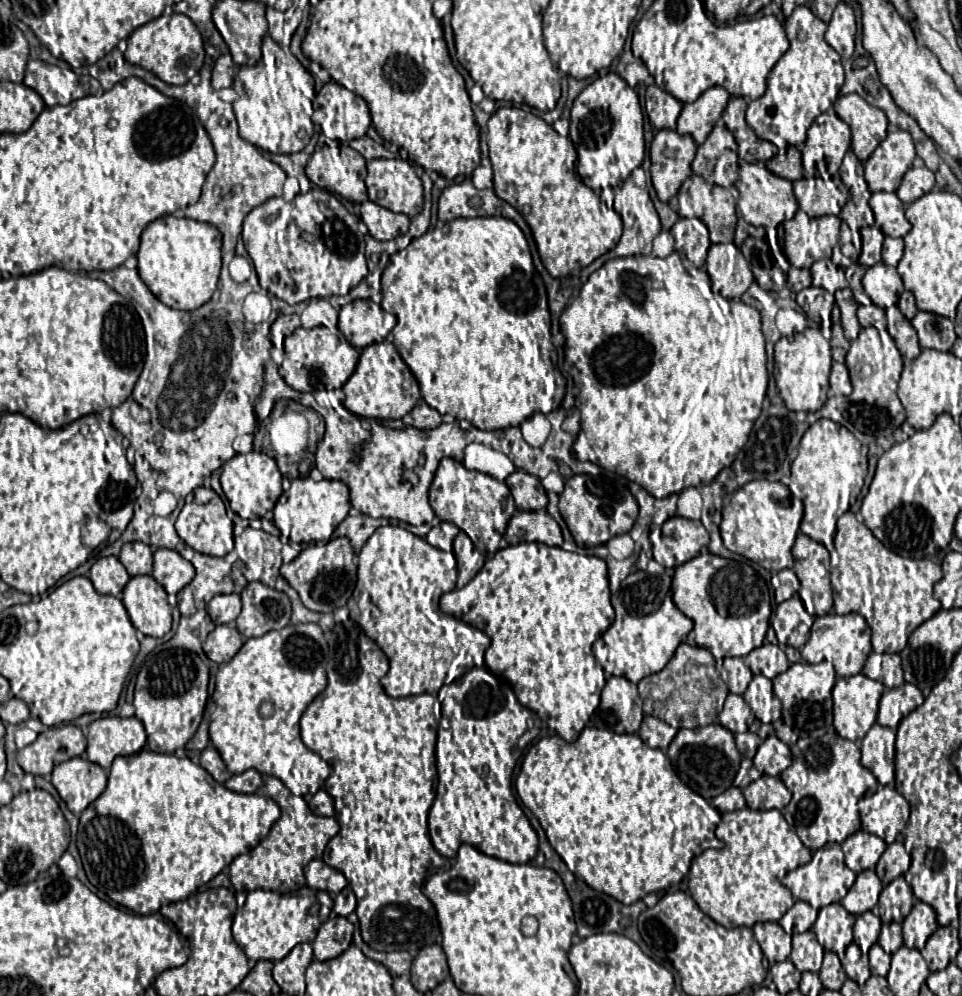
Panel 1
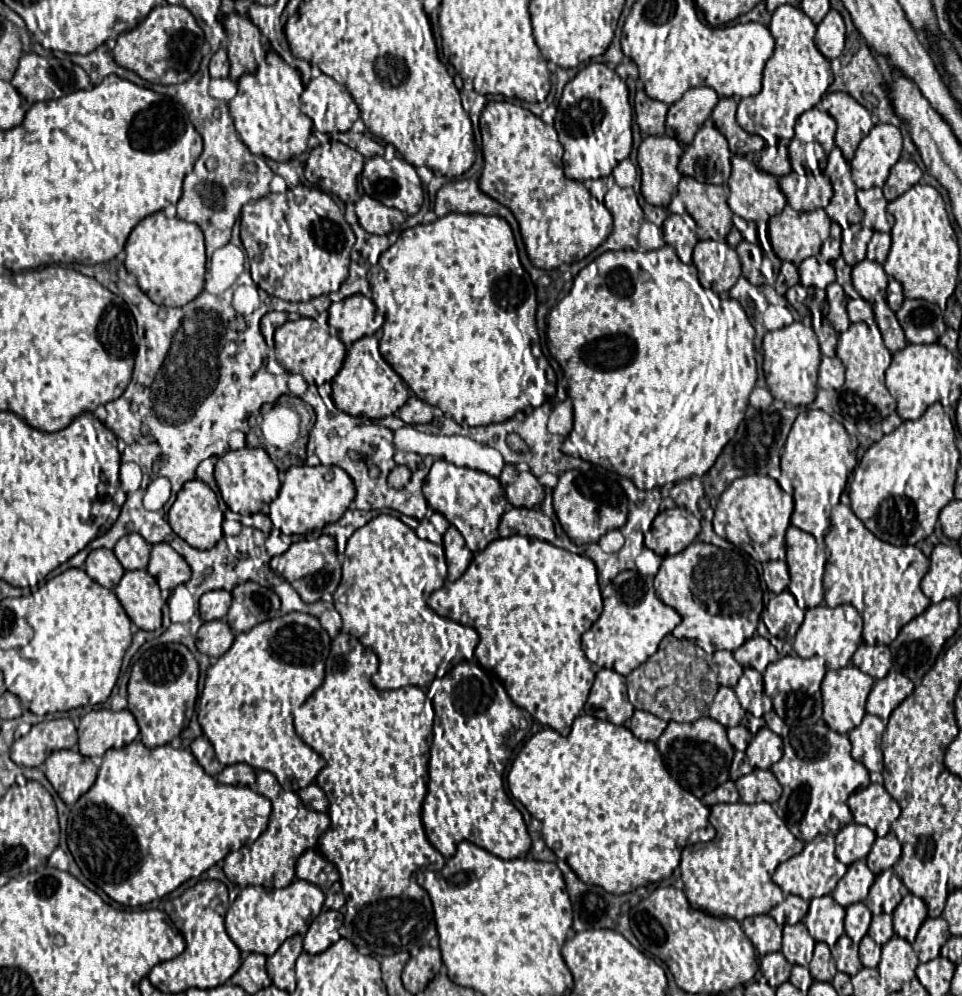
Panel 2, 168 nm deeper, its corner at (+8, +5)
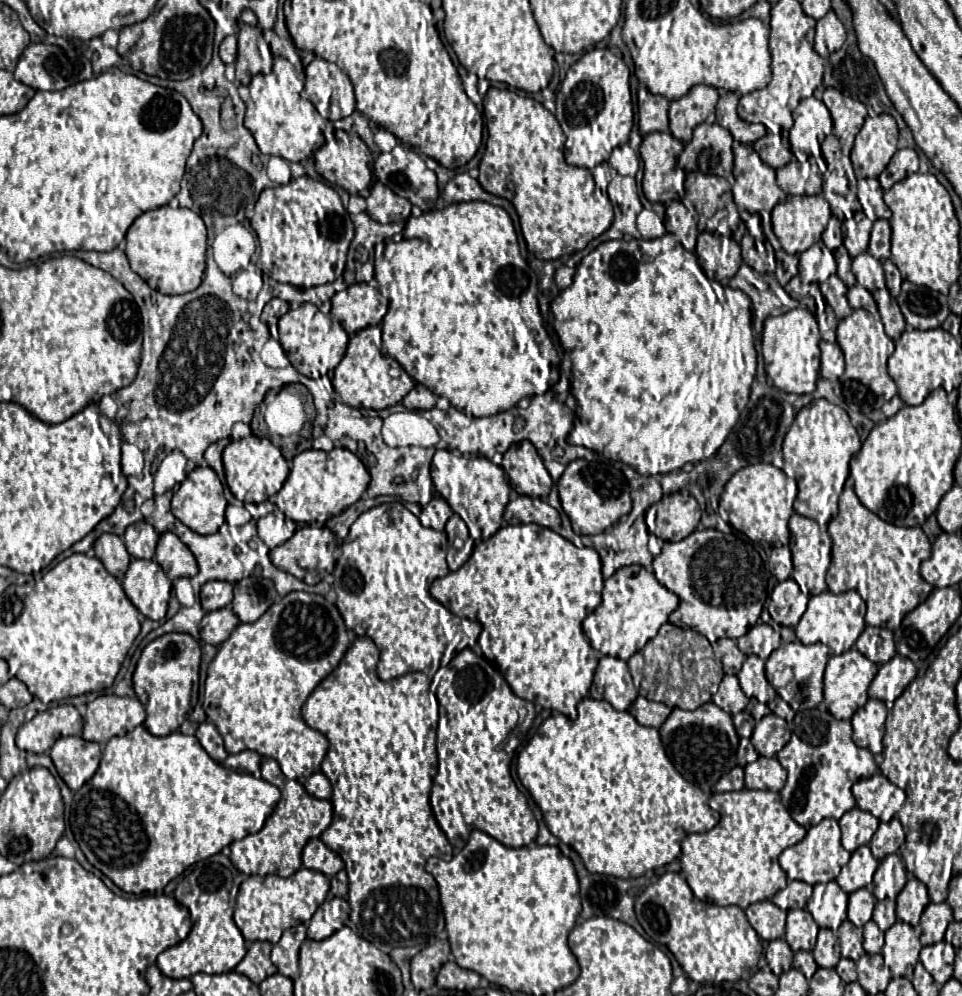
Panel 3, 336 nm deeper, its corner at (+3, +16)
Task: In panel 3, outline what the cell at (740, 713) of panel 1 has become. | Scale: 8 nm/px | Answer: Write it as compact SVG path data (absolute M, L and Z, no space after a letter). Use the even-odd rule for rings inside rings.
M724 676L722 684L720 684L720 690L712 696L712 702L716 706L720 706L722 710L726 710L728 714L738 714L746 708L748 698L744 696L736 676Z

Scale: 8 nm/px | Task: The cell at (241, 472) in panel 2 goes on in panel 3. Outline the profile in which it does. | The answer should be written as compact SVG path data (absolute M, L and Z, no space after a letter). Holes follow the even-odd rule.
M248 436L248 438L236 440L236 442L232 440L224 448L222 460L224 460L226 484L240 502L254 502L254 504L264 502L270 496L274 496L282 488L284 480L288 478L288 462L284 460L282 452L268 438Z

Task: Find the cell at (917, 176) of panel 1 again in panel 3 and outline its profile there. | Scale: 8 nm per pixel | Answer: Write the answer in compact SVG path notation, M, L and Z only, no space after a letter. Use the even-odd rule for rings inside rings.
M902 148L892 156L886 170L878 176L878 182L884 190L890 190L894 184L898 184L914 172L918 172L918 154L912 148Z

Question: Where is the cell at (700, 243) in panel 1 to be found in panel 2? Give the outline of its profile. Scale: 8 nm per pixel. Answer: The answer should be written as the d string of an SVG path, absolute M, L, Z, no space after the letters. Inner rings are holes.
M672 214L663 223L665 243L677 251L683 263L691 263L693 247L697 245L697 224L689 214Z

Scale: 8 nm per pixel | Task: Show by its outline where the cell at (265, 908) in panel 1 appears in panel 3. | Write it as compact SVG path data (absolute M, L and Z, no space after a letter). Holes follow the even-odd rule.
M300 868L288 878L280 878L276 874L250 876L240 884L240 892L234 906L234 922L246 940L268 940L276 944L286 928L308 924L312 914L324 902L328 890L328 878L322 876L322 872L310 872L308 868Z

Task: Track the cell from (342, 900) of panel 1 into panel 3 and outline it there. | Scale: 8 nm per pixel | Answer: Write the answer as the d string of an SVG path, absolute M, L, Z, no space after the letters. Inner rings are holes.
M344 870L330 878L330 894L346 898L346 874L344 874Z

